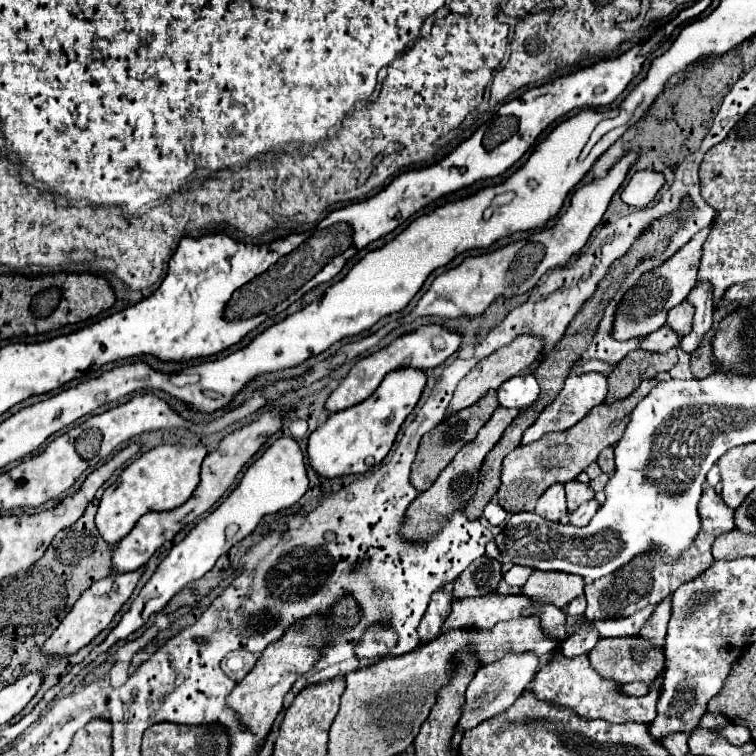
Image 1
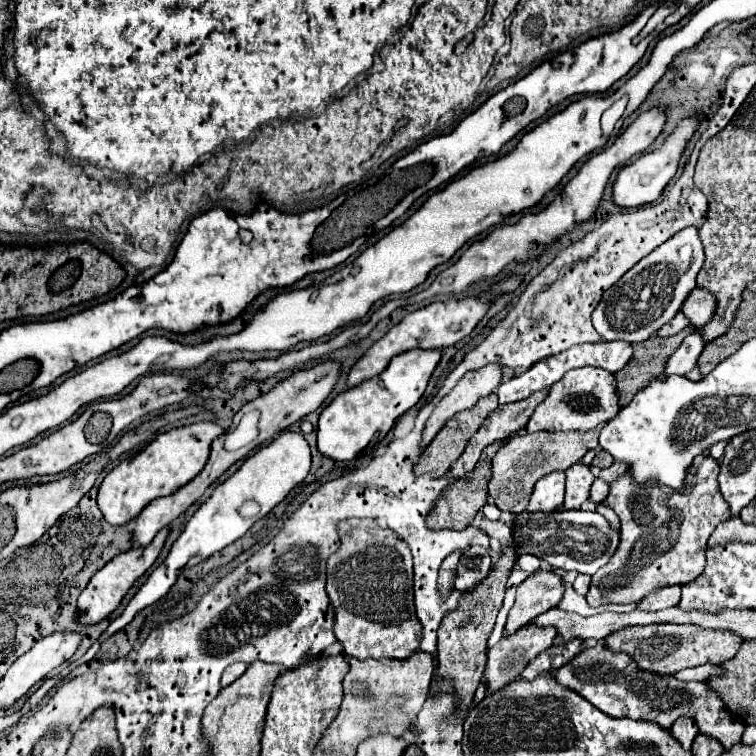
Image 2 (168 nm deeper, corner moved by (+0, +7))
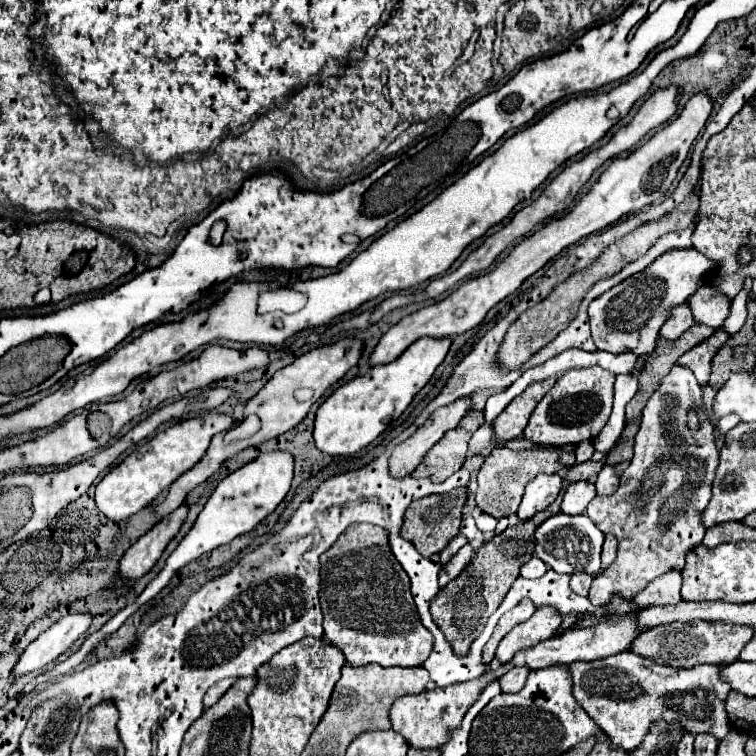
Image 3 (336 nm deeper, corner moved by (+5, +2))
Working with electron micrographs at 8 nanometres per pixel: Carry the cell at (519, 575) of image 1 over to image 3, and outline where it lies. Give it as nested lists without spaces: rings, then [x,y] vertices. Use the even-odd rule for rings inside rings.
[[[532,556],[524,566],[522,566],[522,576],[524,578],[540,578],[548,572],[548,566],[538,558],[538,556]]]

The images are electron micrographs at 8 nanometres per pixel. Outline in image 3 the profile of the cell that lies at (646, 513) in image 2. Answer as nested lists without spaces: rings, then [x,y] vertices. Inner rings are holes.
[[[676,364],[670,370],[670,374],[662,380],[660,388],[650,396],[646,408],[642,410],[642,424],[634,444],[634,458],[620,478],[620,488],[610,496],[596,496],[586,508],[588,518],[604,534],[614,534],[618,540],[618,556],[614,564],[592,582],[588,600],[594,606],[604,606],[616,592],[620,592],[624,598],[634,598],[654,578],[670,570],[684,568],[686,552],[692,546],[700,544],[704,538],[704,526],[700,516],[712,496],[716,466],[718,466],[718,448],[714,442],[714,426],[702,404],[702,388],[688,368]],[[690,408],[694,408],[698,412],[698,418],[702,420],[698,430],[688,428]]]

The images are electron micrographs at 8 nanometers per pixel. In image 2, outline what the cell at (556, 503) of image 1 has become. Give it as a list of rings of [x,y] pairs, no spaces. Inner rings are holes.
[[[555,471],[545,477],[541,477],[535,483],[529,509],[527,511],[555,511],[563,505],[563,493],[565,493],[565,473]]]

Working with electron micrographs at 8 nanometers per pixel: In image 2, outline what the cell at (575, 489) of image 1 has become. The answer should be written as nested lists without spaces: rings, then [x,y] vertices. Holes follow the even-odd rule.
[[[575,463],[567,471],[567,483],[565,483],[565,503],[563,509],[579,509],[589,495],[589,487],[593,483],[593,473],[589,467]]]

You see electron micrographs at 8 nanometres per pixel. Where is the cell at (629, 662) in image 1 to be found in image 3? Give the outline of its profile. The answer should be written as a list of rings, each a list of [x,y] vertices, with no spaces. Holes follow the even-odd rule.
[[[696,620],[692,626],[664,624],[642,632],[634,640],[632,652],[674,668],[692,668],[696,664],[730,664],[750,642],[750,636],[754,636],[754,630],[742,628],[742,624],[706,624],[702,620]]]

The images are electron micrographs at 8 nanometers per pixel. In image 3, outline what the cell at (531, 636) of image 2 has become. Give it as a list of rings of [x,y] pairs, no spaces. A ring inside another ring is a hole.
[[[538,608],[534,612],[534,616],[518,626],[514,626],[504,638],[502,642],[498,644],[498,650],[496,650],[496,656],[500,658],[500,662],[508,662],[518,650],[522,648],[530,648],[530,646],[536,646],[538,642],[542,640],[548,640],[550,636],[556,634],[556,630],[560,628],[560,622],[562,622],[562,616],[556,608]]]

